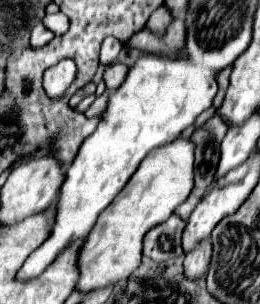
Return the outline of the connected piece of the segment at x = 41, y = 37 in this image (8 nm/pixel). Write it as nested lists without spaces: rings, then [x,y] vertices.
[[[37,22],[33,26],[33,32],[31,32],[31,46],[37,48],[37,46],[45,46],[49,40],[53,40],[53,32],[49,28],[45,28],[42,22]]]

